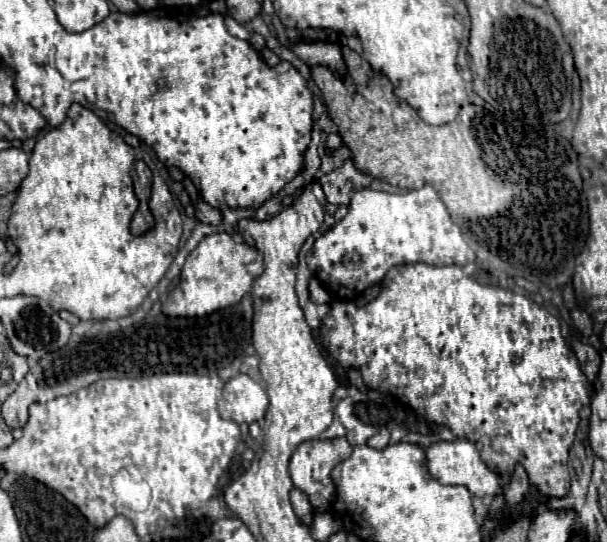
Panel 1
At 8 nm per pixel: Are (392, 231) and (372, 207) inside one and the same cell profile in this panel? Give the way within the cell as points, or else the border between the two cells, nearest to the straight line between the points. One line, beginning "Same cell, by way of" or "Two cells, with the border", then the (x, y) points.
Same cell, by way of (385, 218)

